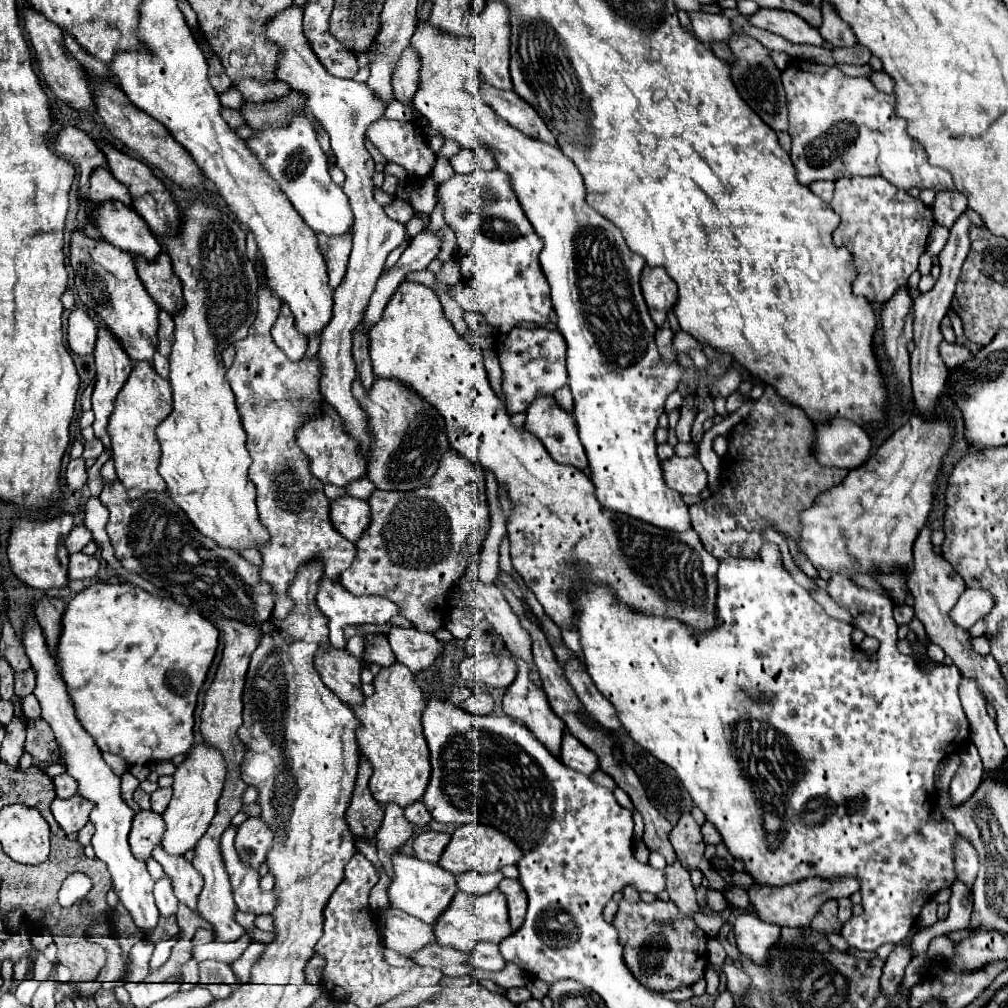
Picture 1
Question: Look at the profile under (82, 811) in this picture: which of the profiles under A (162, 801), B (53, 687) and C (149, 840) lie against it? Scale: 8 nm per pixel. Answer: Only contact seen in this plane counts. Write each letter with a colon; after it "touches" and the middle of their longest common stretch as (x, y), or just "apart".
A: apart
B: touches (89, 800)
C: apart

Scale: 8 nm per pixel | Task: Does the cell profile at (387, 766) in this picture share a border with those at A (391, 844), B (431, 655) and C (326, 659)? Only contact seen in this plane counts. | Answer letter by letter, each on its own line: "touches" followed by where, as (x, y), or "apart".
A: touches (395, 804)
B: touches (406, 667)
C: touches (360, 704)

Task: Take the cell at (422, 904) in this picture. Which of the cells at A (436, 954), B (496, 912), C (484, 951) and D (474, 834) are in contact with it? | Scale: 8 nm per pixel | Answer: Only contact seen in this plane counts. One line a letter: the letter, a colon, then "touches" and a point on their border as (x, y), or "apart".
A: apart
B: touches (446, 908)
C: apart
D: touches (446, 870)

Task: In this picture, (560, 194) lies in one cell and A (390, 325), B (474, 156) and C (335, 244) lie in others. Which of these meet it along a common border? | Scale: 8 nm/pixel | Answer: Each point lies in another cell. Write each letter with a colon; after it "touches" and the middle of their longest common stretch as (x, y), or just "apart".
A: touches (629, 515)
B: touches (486, 147)
C: apart

